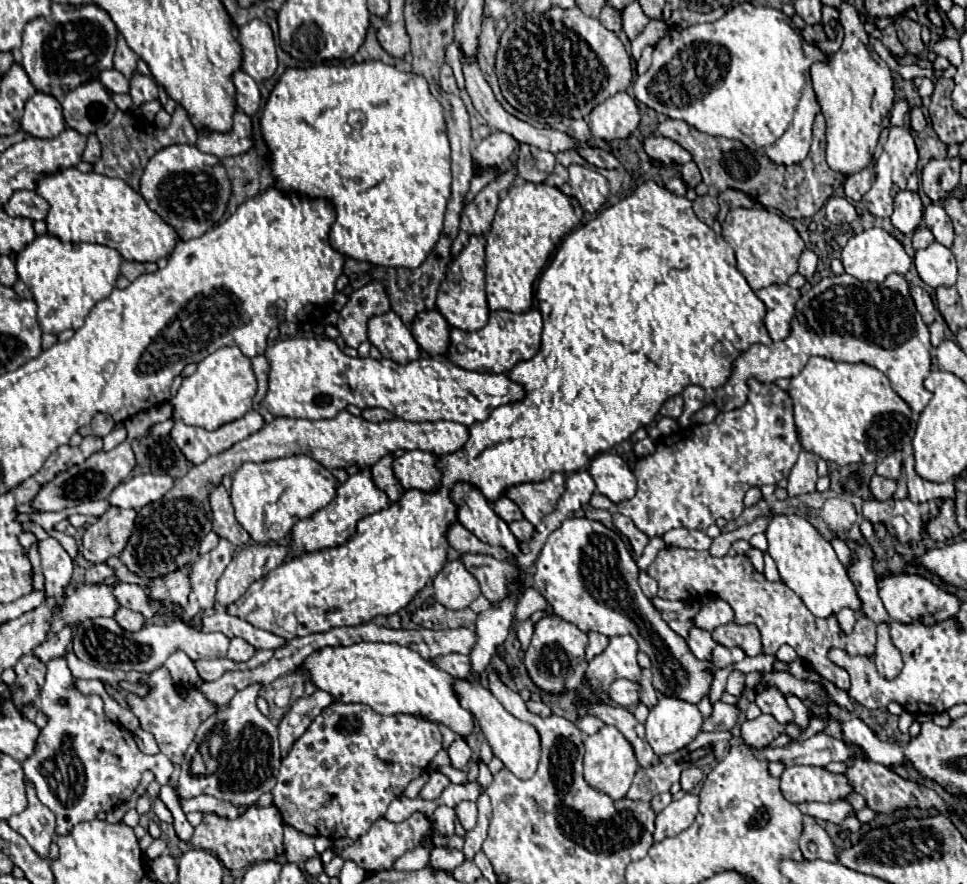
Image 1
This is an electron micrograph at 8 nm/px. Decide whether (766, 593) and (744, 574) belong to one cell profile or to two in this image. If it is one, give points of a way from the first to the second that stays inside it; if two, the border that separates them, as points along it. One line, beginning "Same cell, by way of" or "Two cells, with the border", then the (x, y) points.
Same cell, by way of (746, 583)

